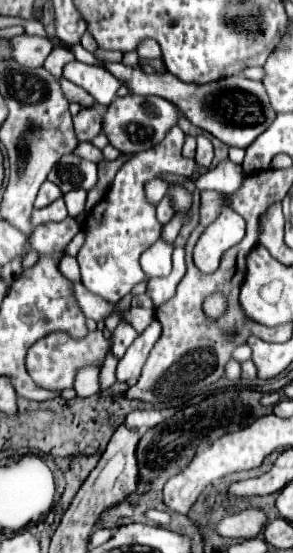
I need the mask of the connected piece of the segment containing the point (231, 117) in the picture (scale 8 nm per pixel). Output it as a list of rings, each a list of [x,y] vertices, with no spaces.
[[[104,61],[106,69],[120,79],[134,95],[158,95],[166,101],[172,101],[188,121],[208,133],[212,133],[216,139],[230,147],[242,147],[246,149],[248,145],[254,143],[254,139],[268,129],[268,125],[274,121],[276,113],[270,109],[266,91],[260,81],[250,81],[242,75],[232,75],[220,81],[212,83],[184,83],[172,73],[144,73],[142,67],[128,67],[124,63],[112,63]]]

